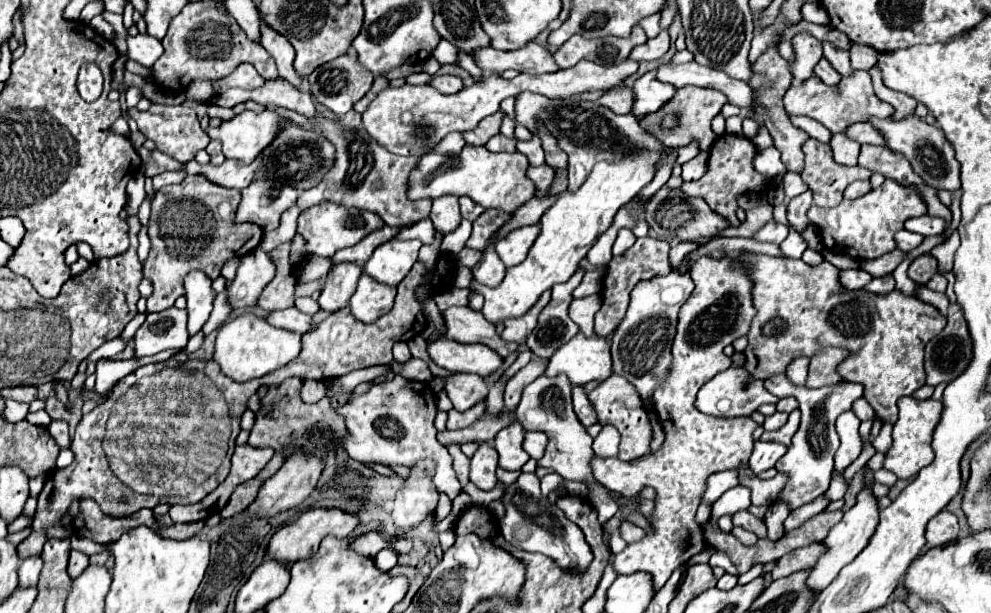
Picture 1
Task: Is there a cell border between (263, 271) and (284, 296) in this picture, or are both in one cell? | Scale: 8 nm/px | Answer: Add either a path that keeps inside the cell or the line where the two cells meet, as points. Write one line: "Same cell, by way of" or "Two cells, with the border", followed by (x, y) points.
Two cells, with the border (257, 305), (257, 299), (260, 297), (261, 291), (276, 275), (276, 262), (270, 257), (270, 253)

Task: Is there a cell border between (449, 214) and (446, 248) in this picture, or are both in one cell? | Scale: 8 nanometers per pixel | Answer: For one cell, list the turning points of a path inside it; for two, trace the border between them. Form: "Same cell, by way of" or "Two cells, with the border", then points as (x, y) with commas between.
Two cells, with the border (443, 235), (447, 235), (451, 232), (454, 232), (454, 230), (456, 230), (456, 228), (460, 226), (460, 223), (463, 219)

